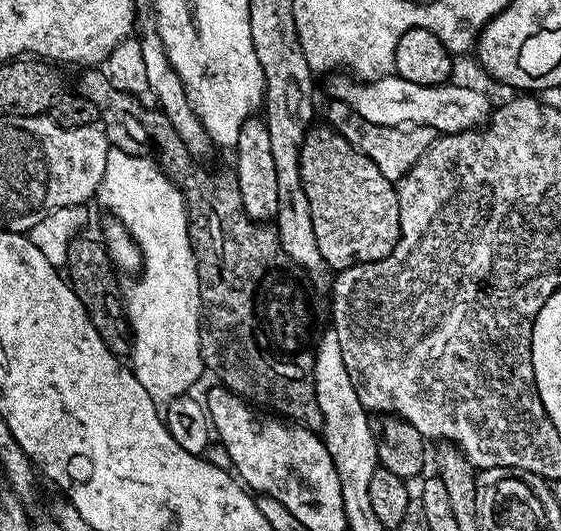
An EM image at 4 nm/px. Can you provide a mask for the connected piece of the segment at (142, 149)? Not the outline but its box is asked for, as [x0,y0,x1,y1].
[74,66,325,429]

